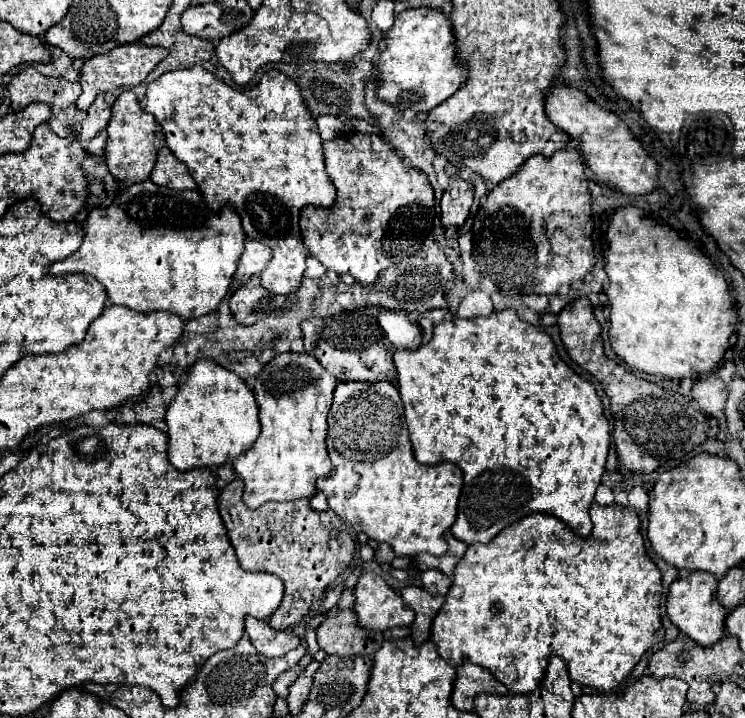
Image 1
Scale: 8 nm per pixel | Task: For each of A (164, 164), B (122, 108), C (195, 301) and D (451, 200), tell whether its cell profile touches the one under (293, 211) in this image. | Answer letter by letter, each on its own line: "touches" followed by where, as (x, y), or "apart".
A: touches (184, 165)
B: touches (155, 121)
C: touches (222, 207)
D: apart

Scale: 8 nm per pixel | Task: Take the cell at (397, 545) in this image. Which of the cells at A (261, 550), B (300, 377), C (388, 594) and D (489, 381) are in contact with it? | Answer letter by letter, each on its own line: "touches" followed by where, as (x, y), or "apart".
A: touches (339, 517)
B: touches (325, 440)
C: apart
D: touches (430, 464)

